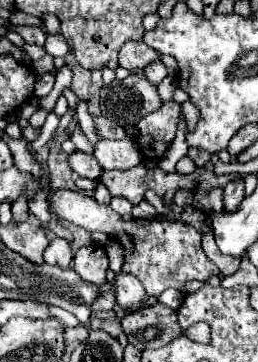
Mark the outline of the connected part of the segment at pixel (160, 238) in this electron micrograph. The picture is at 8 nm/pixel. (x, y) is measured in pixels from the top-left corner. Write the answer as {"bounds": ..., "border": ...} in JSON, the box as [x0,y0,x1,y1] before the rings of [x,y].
{"bounds":[47,188,219,296],"border":[[[49,188],[47,196],[53,212],[63,222],[71,222],[85,230],[99,230],[107,234],[111,240],[119,242],[125,250],[125,262],[121,272],[133,274],[143,284],[147,296],[159,296],[165,288],[183,290],[183,286],[191,280],[207,282],[211,276],[219,276],[219,268],[205,256],[201,248],[201,230],[193,228],[191,224],[179,220],[145,220],[145,218],[129,218],[123,220],[117,212],[109,206],[99,204],[93,196],[85,196],[75,190]]]}

